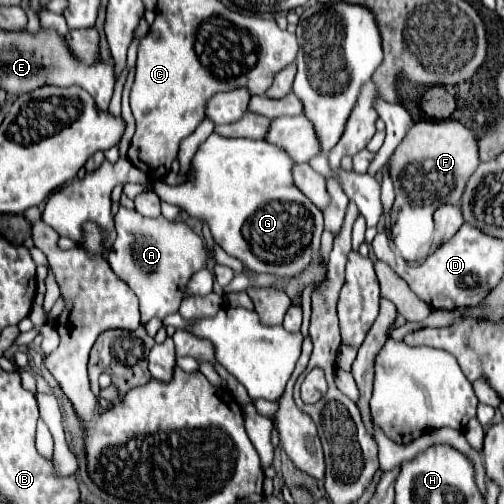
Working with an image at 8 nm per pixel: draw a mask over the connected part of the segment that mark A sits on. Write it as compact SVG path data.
M119 206L119 212L115 214L115 228L117 240L107 260L111 270L137 294L141 324L147 324L151 318L163 320L167 314L177 312L191 276L207 266L203 240L185 222L169 222L163 216L145 218L125 206Z

